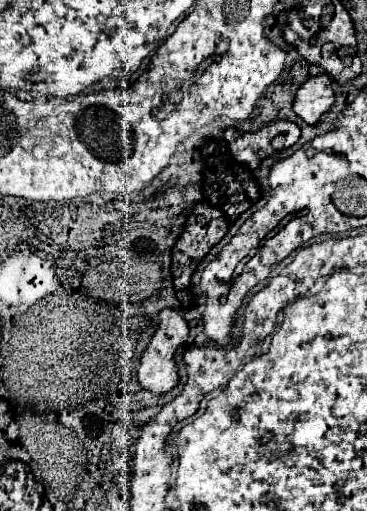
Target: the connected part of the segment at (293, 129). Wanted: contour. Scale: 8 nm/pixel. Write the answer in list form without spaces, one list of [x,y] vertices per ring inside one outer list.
[[[271,120],[269,124],[265,124],[261,130],[257,132],[235,132],[233,128],[225,128],[223,130],[223,138],[225,142],[229,144],[229,150],[233,152],[233,156],[247,164],[249,168],[257,168],[259,162],[265,158],[265,156],[271,156],[273,154],[273,146],[271,146],[271,140],[277,136],[277,134],[285,134],[287,142],[285,142],[285,148],[289,148],[291,144],[297,142],[301,130],[295,122],[289,122],[289,120]]]

